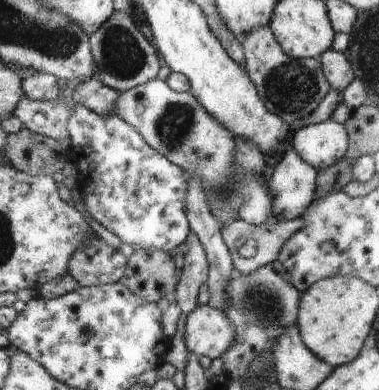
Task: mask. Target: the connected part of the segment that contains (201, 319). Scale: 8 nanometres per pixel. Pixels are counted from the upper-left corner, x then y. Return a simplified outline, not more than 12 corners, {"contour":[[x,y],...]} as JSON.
{"contour":[[198,306],[185,322],[185,346],[220,358],[235,340],[225,312]]}

